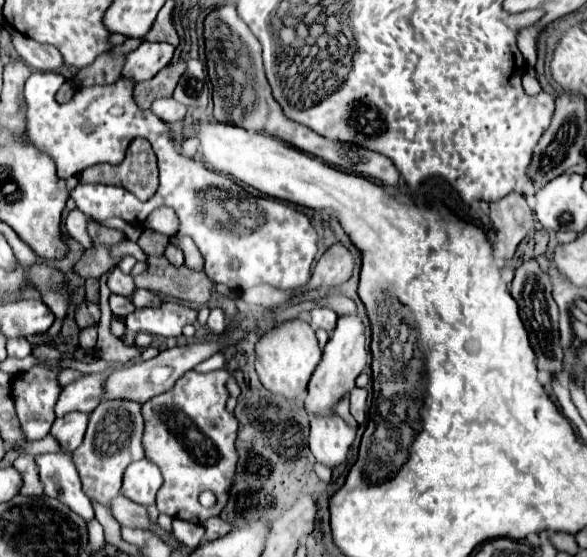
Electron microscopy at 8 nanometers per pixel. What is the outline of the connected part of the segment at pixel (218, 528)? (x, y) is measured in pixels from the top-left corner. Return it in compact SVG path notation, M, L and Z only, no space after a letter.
M215 517L215 519L209 519L207 525L205 525L205 537L203 541L213 541L213 539L219 539L219 537L225 537L227 533L233 531L233 525Z

